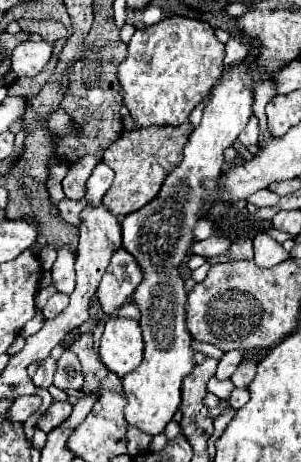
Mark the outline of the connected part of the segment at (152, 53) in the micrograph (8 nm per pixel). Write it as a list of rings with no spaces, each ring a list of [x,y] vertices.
[[[169,17],[153,27],[139,29],[129,43],[127,59],[117,71],[123,105],[139,127],[179,127],[221,77],[225,69],[223,57],[225,49],[215,39],[213,27],[205,21]]]

